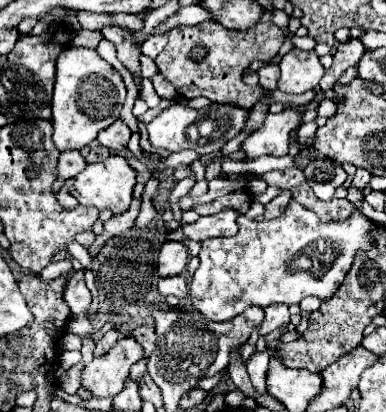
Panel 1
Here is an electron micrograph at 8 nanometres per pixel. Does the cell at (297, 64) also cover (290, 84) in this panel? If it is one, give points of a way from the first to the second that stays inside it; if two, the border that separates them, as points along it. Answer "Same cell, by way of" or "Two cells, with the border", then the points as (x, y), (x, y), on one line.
Same cell, by way of (297, 74)

